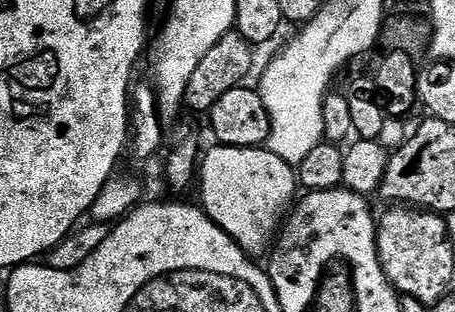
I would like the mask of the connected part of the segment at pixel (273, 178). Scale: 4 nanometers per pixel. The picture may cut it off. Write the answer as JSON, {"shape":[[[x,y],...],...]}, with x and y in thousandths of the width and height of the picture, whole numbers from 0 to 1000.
{"shape":[[[492,471],[479,474],[481,500],[473,510],[464,548],[444,551],[446,641],[442,660],[470,715],[495,744],[527,798],[545,821],[585,821],[591,795],[607,776],[609,756],[626,712],[626,692],[642,673],[651,647],[653,548],[642,526],[631,522],[609,490],[576,471]]]}

